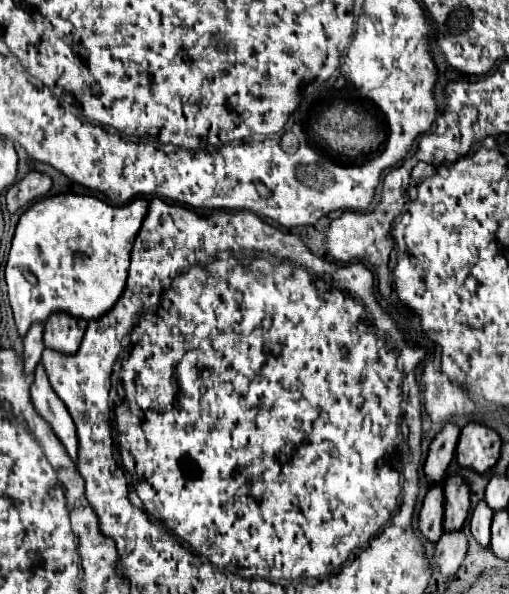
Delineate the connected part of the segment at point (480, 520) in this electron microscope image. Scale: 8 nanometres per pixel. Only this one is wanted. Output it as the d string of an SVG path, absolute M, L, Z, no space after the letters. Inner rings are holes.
M480 500L472 512L470 518L470 530L472 536L482 544L488 546L490 544L490 524L492 524L492 508L488 508L488 504L484 500Z

